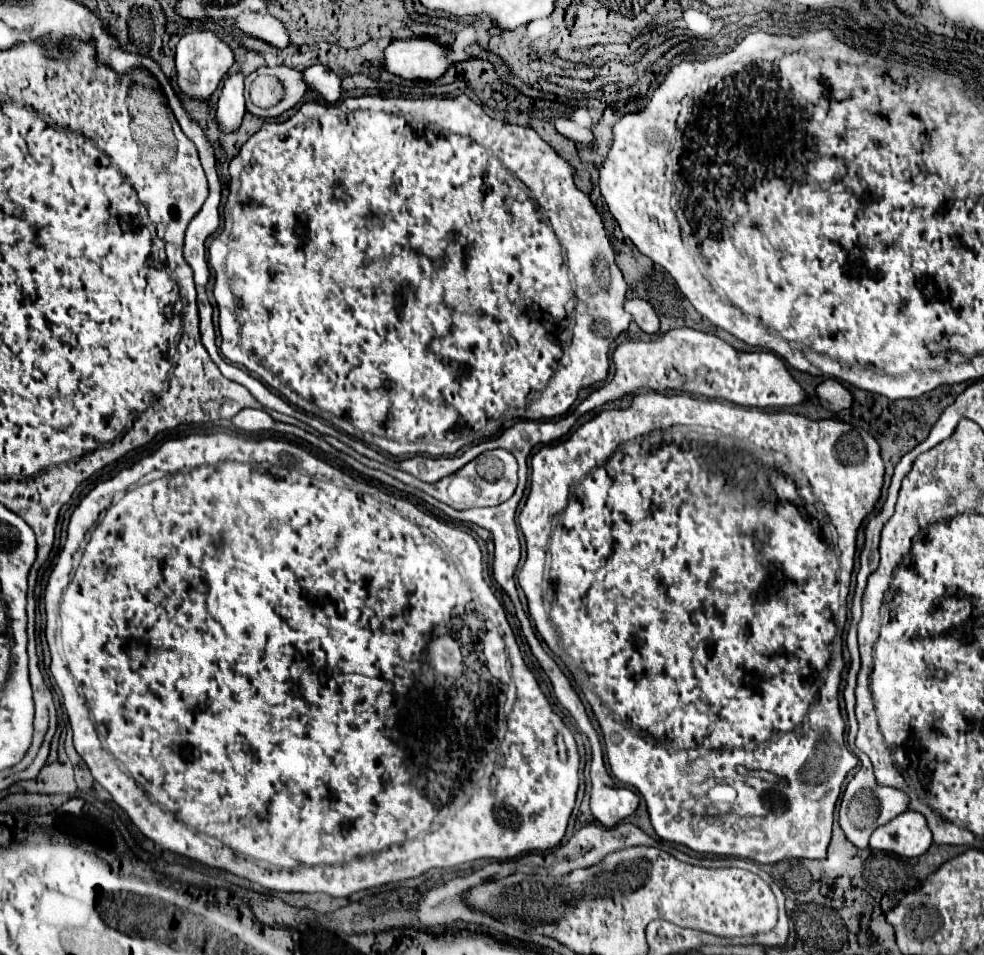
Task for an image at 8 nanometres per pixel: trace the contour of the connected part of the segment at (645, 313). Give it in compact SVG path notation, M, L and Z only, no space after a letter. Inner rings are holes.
M631 298L625 302L625 310L633 316L633 320L637 322L637 326L647 332L647 334L655 334L659 332L659 318L653 310L653 306L643 300L643 298Z

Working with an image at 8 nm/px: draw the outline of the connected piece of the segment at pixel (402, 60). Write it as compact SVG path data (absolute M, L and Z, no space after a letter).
M423 36L395 40L385 50L385 68L403 80L437 80L451 64L449 48Z

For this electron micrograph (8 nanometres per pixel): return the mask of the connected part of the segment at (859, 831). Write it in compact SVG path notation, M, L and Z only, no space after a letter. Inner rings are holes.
M857 748L853 752L861 760L861 768L849 780L849 784L847 784L845 792L843 792L843 800L841 800L841 806L839 806L839 824L841 824L843 832L845 832L845 836L857 848L867 848L869 836L877 826L883 826L885 822L893 820L897 814L903 814L909 808L909 796L903 790L889 788L889 786L879 786L875 776L873 776L871 760Z

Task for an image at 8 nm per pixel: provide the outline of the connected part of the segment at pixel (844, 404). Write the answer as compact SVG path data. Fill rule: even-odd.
M825 380L817 386L817 396L821 400L821 406L831 412L841 412L845 408L853 406L853 394L837 380Z

